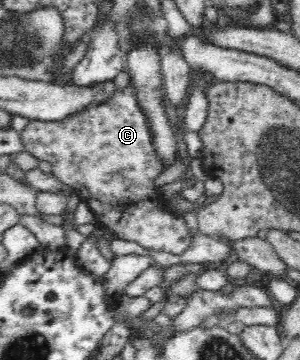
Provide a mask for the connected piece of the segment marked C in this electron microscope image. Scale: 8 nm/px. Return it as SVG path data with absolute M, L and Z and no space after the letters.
M123 84L115 89L107 102L87 108L81 115L64 118L62 121L29 121L21 140L27 152L40 161L53 166L54 175L74 189L81 201L87 202L94 212L95 221L105 232L123 241L133 241L147 250L165 251L175 256L183 255L193 245L193 230L189 230L186 219L166 207L167 199L155 180L167 169L167 162L157 153L155 136L149 128L147 114L139 106L137 90L133 85Z

